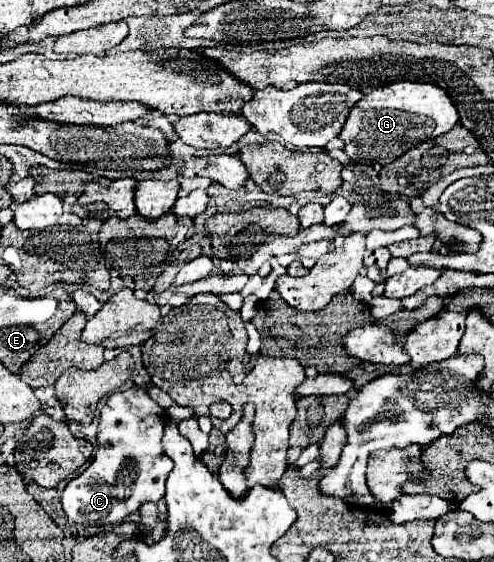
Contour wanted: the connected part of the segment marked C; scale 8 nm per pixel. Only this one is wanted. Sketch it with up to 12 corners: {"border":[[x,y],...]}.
{"border":[[112,393],[97,453],[70,479],[70,521],[116,525],[164,497],[166,411]]}

